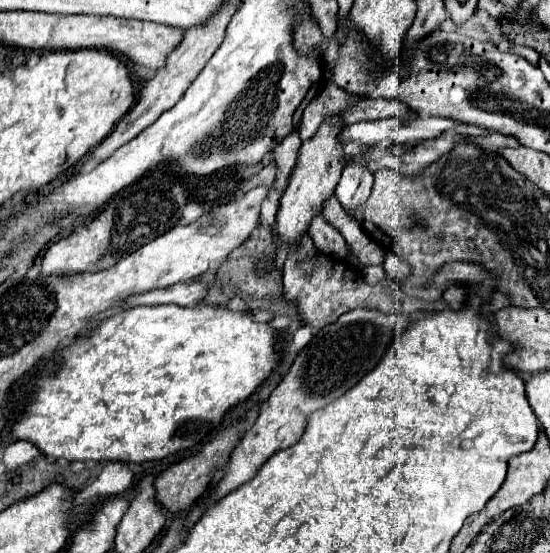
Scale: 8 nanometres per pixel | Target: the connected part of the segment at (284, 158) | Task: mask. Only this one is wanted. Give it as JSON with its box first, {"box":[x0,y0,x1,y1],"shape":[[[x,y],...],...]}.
{"box":[273,131,301,193],"shape":[[[297,131],[293,135],[287,135],[279,145],[277,151],[273,151],[273,159],[277,163],[277,183],[281,183],[281,187],[277,187],[275,193],[281,193],[287,187],[287,177],[291,173],[291,169],[297,163],[297,153],[301,149],[301,139],[297,135]]]}

